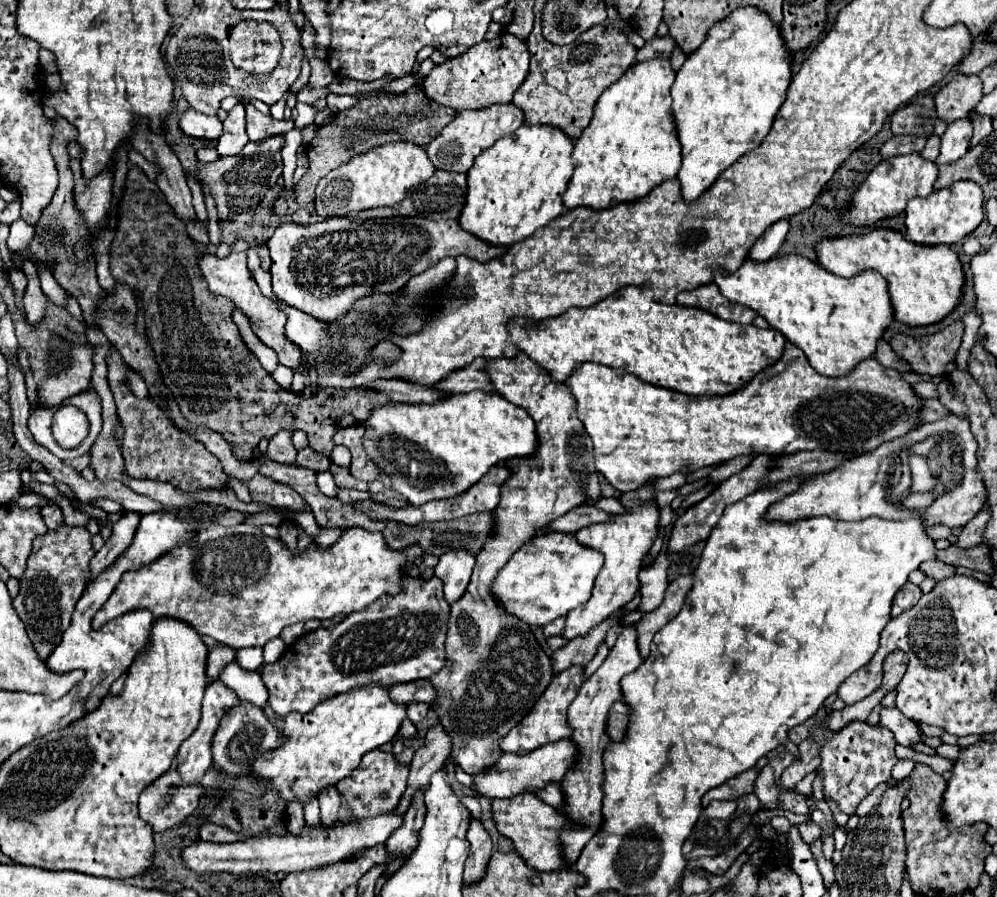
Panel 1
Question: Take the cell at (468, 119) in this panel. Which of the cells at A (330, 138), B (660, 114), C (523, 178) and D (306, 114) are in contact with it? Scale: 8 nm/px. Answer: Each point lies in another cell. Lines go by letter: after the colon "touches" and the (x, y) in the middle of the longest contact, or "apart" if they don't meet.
A: touches (443, 129)
B: apart
C: touches (493, 144)
D: apart

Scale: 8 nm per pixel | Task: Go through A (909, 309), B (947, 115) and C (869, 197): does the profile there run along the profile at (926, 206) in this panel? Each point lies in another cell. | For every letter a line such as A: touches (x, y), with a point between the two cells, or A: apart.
A: touches (926, 245)
B: apart
C: touches (916, 197)

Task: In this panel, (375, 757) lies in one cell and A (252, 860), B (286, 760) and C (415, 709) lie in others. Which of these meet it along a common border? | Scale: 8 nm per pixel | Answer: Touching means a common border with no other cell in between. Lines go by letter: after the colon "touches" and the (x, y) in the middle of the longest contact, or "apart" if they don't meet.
A: touches (373, 814)
B: touches (360, 762)
C: apart

